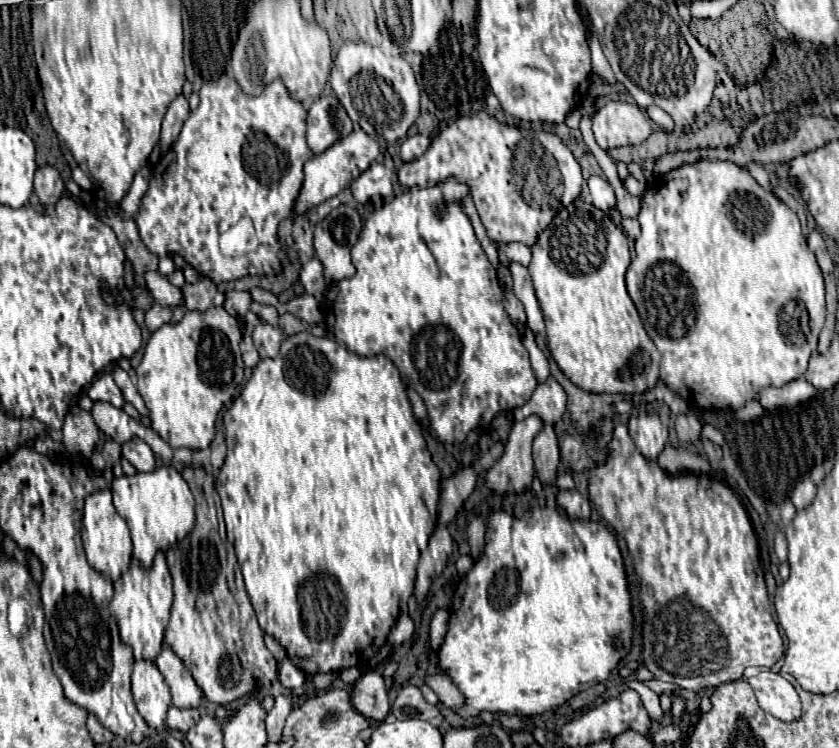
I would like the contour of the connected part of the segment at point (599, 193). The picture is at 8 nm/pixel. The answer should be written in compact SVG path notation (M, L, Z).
M591 176L587 184L589 184L589 192L591 192L595 208L599 208L603 212L609 212L611 208L615 208L615 190L605 178Z

